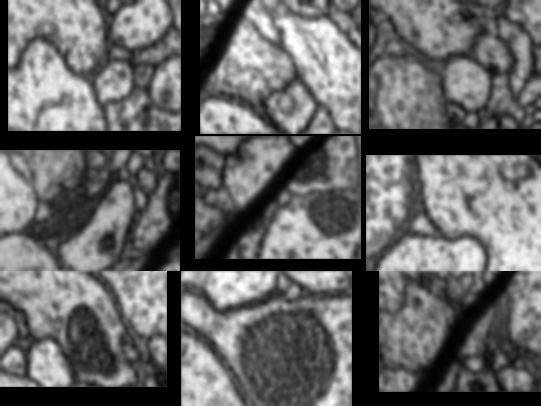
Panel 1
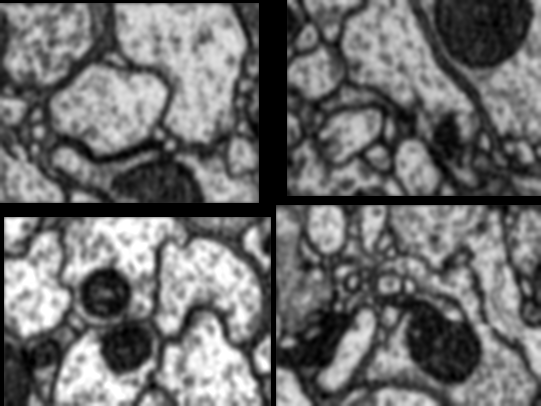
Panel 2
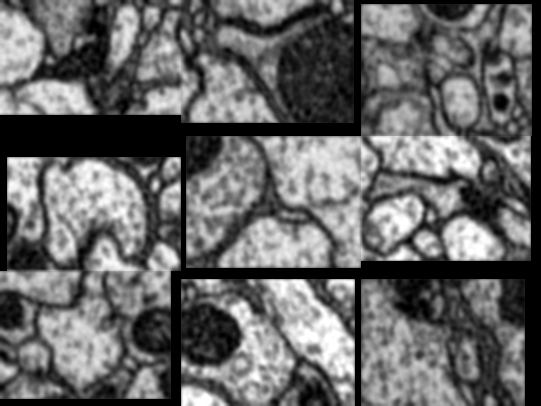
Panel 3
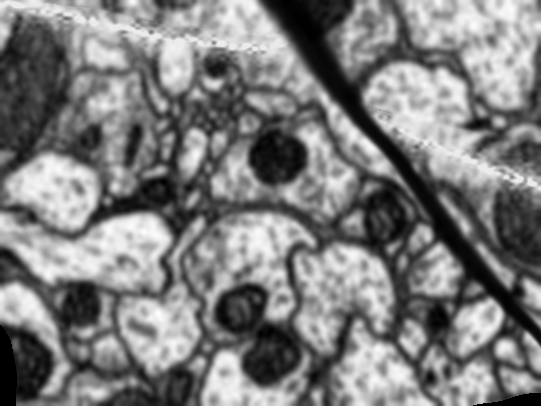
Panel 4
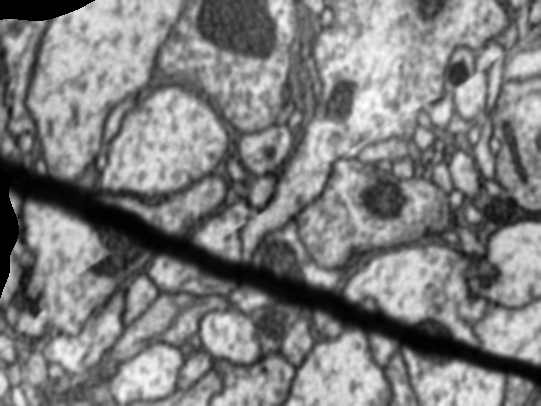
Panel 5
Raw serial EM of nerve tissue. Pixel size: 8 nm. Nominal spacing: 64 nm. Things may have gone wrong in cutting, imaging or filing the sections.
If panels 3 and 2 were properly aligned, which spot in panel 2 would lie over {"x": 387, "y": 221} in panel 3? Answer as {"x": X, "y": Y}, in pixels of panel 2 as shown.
{"x": 346, "y": 131}

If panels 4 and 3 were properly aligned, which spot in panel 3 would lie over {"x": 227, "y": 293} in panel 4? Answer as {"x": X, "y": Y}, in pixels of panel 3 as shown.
{"x": 149, "y": 313}

